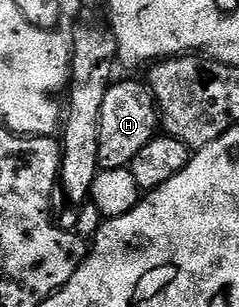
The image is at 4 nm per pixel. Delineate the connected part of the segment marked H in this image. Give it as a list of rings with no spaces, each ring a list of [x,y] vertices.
[[[115,81],[104,96],[104,105],[100,108],[100,152],[98,164],[101,169],[111,170],[121,166],[129,167],[130,161],[159,133],[160,115],[154,94],[145,81]]]

